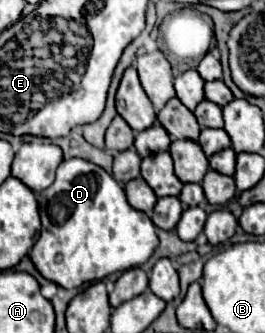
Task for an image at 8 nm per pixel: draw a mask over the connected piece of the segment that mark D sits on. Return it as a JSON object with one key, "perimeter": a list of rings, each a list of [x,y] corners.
{"perimeter":[[[83,158],[63,160],[55,182],[39,192],[37,200],[43,228],[29,256],[43,278],[63,288],[77,288],[83,282],[141,266],[159,244],[155,224],[127,202],[123,186],[101,166]]]}

